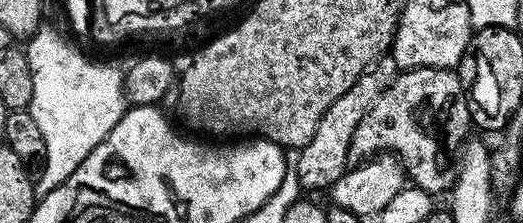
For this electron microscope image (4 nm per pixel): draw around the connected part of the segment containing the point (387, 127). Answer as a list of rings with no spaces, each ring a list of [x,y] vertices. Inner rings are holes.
[[[412,68],[395,76],[381,98],[370,107],[370,112],[364,114],[360,126],[356,126],[356,134],[352,134],[350,160],[362,162],[389,150],[417,187],[431,194],[445,193],[452,184],[451,177],[446,177],[446,163],[450,160],[446,148],[457,153],[467,135],[466,128],[470,127],[470,106],[457,71]]]

